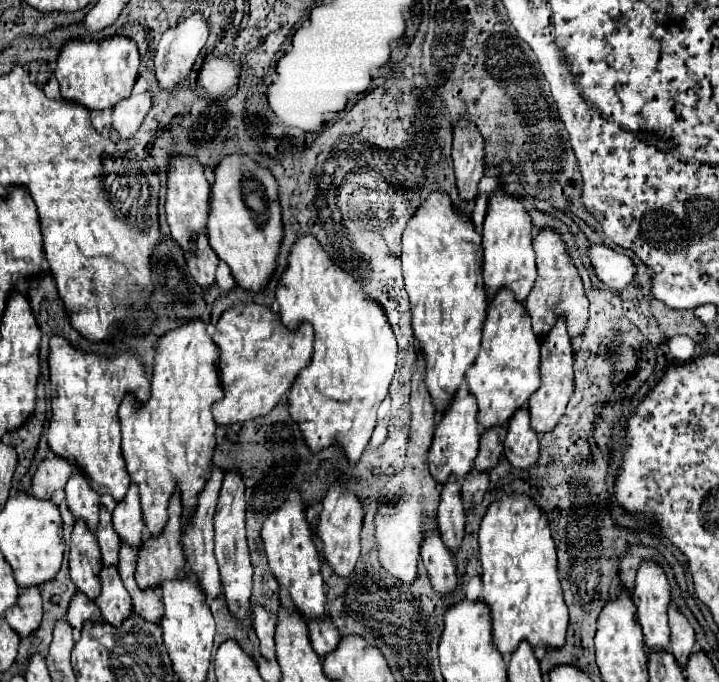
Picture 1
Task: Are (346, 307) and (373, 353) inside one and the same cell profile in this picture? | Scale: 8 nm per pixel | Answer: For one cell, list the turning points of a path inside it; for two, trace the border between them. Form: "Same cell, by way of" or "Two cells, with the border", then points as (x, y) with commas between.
Same cell, by way of (365, 338)

